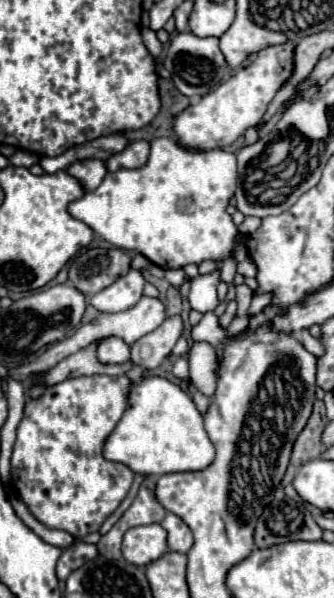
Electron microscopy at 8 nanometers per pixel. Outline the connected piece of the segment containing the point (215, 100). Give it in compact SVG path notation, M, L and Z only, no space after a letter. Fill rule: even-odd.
M286 42L258 52L256 60L250 66L238 70L216 90L202 96L198 104L190 104L186 110L182 110L172 122L172 130L178 138L178 144L188 150L202 150L202 152L214 148L226 148L236 138L240 138L250 126L256 126L262 120L278 88L292 74L294 46L296 46L294 42Z

